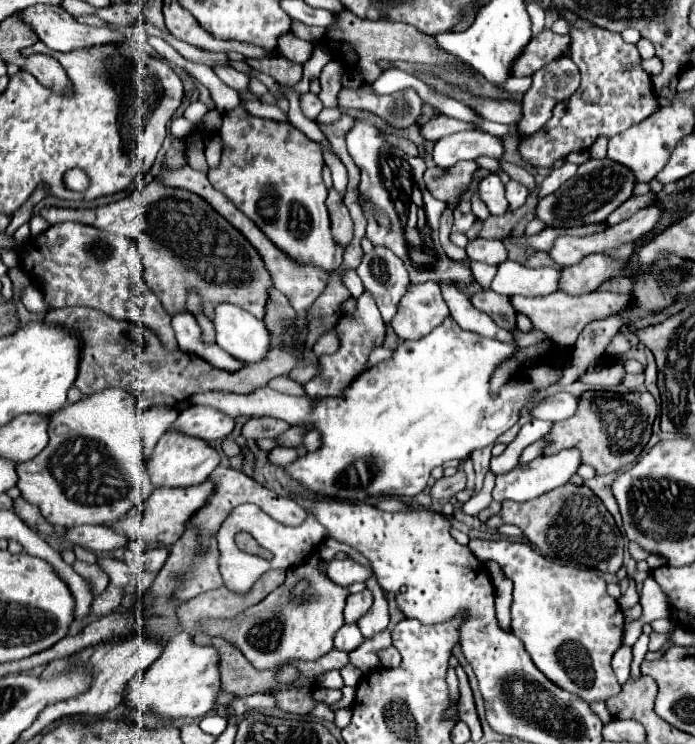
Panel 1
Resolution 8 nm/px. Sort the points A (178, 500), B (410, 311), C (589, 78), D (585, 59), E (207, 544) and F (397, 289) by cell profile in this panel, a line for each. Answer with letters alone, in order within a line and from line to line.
A
B
C D
E
F

